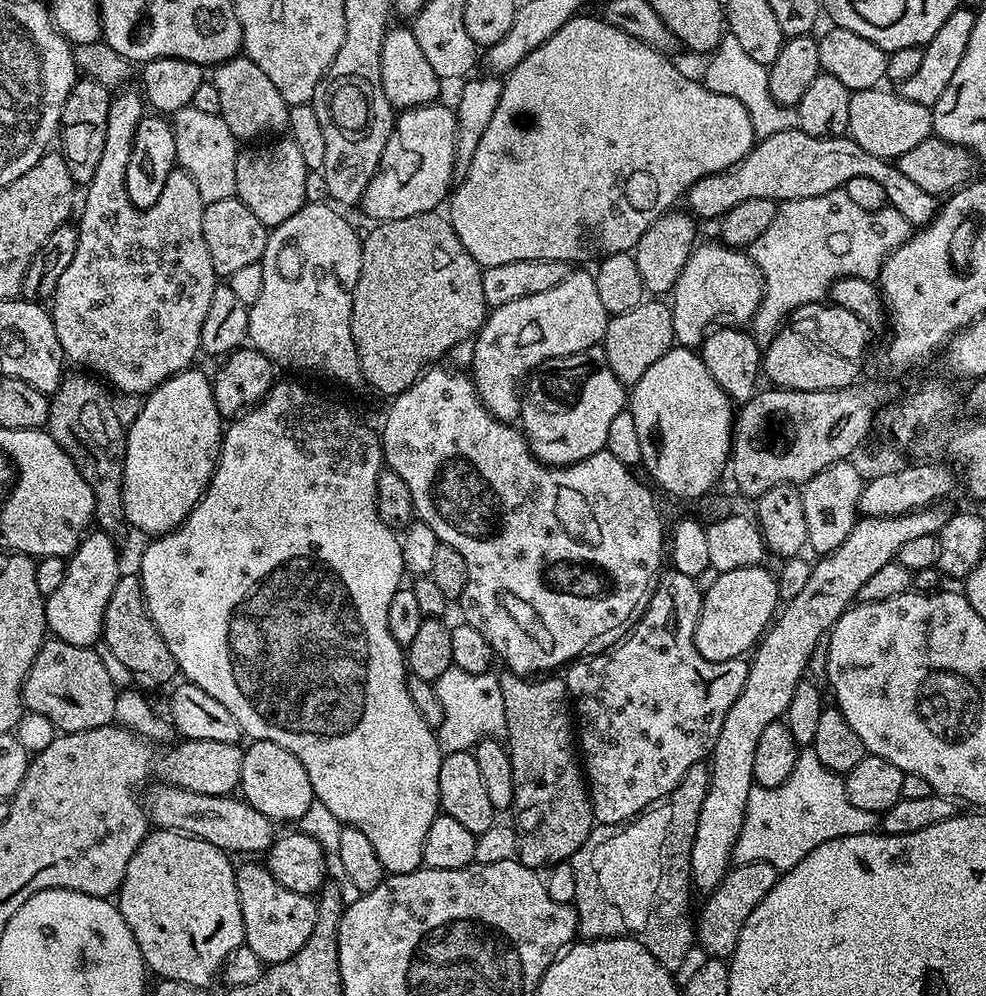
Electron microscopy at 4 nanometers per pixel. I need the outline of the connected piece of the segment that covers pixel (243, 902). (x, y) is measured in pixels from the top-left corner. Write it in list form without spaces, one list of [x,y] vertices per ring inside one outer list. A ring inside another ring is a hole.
[[[244,864],[236,868],[236,885],[238,886],[238,902],[242,906],[242,922],[244,923],[244,944],[265,966],[281,964],[302,946],[306,946],[306,938],[310,938],[310,930],[314,930],[317,901],[311,896],[294,894],[294,890],[286,890],[274,874],[263,864]]]

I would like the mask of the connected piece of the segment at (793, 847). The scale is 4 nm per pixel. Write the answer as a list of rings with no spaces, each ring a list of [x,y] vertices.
[[[801,751],[790,778],[786,778],[782,786],[753,786],[750,790],[746,818],[732,851],[733,861],[736,864],[766,862],[783,874],[798,866],[798,862],[802,862],[810,850],[822,846],[822,842],[877,831],[882,824],[881,817],[870,810],[858,810],[858,806],[850,802],[844,782],[841,773],[832,772],[818,762],[816,752]]]

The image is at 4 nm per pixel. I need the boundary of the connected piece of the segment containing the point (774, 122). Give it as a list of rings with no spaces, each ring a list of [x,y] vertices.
[[[731,34],[725,35],[707,60],[708,65],[704,68],[702,82],[712,92],[738,98],[738,102],[742,102],[750,114],[750,122],[754,126],[757,137],[763,138],[787,128],[797,127],[798,114],[795,108],[782,106],[774,99],[770,90],[770,78],[766,65],[762,62],[754,62],[754,58],[750,58],[750,54],[742,50],[738,38],[734,38]]]

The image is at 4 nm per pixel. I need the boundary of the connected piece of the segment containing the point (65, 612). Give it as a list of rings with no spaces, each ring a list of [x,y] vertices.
[[[92,530],[81,540],[76,551],[66,560],[66,578],[62,581],[62,586],[54,590],[54,594],[47,596],[44,602],[44,613],[48,623],[48,632],[55,639],[62,642],[70,642],[70,646],[82,646],[91,648],[99,645],[103,637],[103,618],[106,614],[107,603],[114,592],[115,584],[119,582],[122,575],[120,568],[120,556],[116,553],[117,541],[112,540],[99,530]]]

